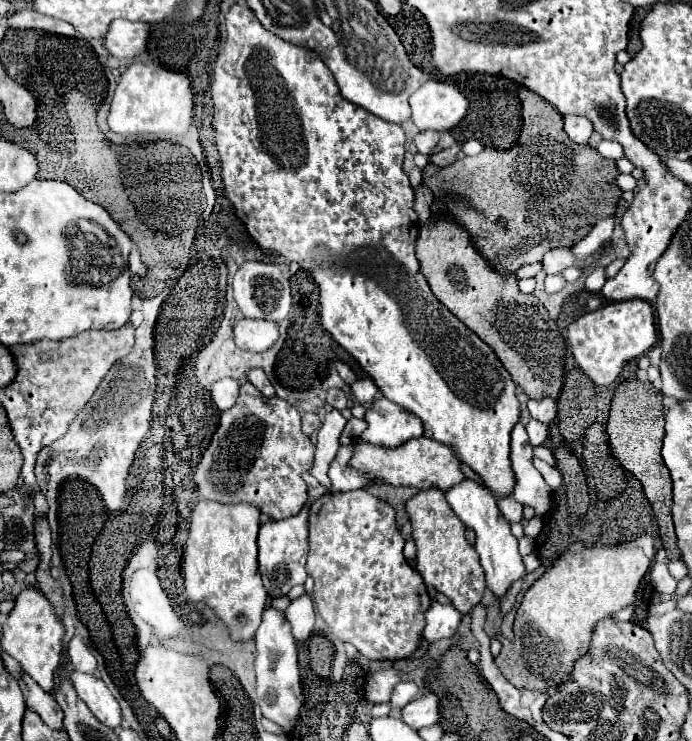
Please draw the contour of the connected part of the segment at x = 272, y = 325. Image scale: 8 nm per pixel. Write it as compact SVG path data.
M241 318L233 326L233 334L235 334L235 344L239 348L251 352L263 352L277 342L279 326L277 322L269 322L269 320Z

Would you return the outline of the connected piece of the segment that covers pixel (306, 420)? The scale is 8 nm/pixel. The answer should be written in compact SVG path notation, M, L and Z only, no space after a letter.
M313 412L303 414L303 432L305 434L313 434L315 430L319 430L319 426L321 426L321 420L317 414L313 414Z

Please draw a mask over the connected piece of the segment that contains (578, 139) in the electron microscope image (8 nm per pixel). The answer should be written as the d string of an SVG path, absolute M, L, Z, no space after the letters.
M563 116L563 130L575 144L587 144L593 134L593 124L581 116Z

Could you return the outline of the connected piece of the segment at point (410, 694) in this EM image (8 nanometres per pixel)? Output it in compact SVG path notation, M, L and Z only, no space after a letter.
M399 682L391 692L391 706L395 710L401 710L401 706L411 702L415 694L417 694L417 686L413 682Z

